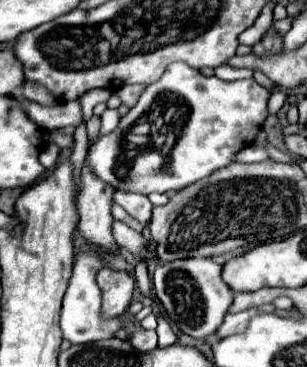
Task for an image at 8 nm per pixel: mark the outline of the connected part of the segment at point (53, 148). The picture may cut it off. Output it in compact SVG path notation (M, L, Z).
M50 144L45 150L40 152L39 161L41 165L47 167L47 171L53 169L53 163L57 163L59 157L60 149L55 144Z

